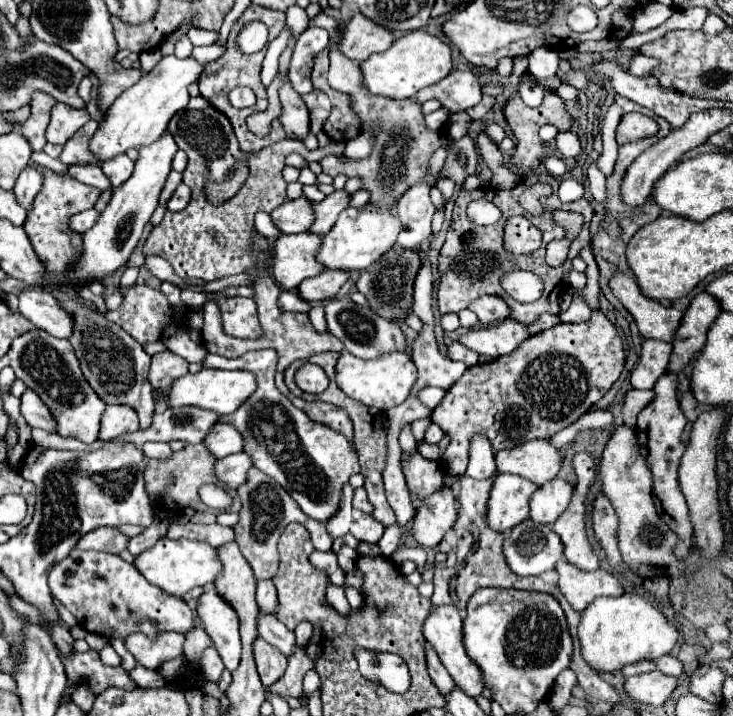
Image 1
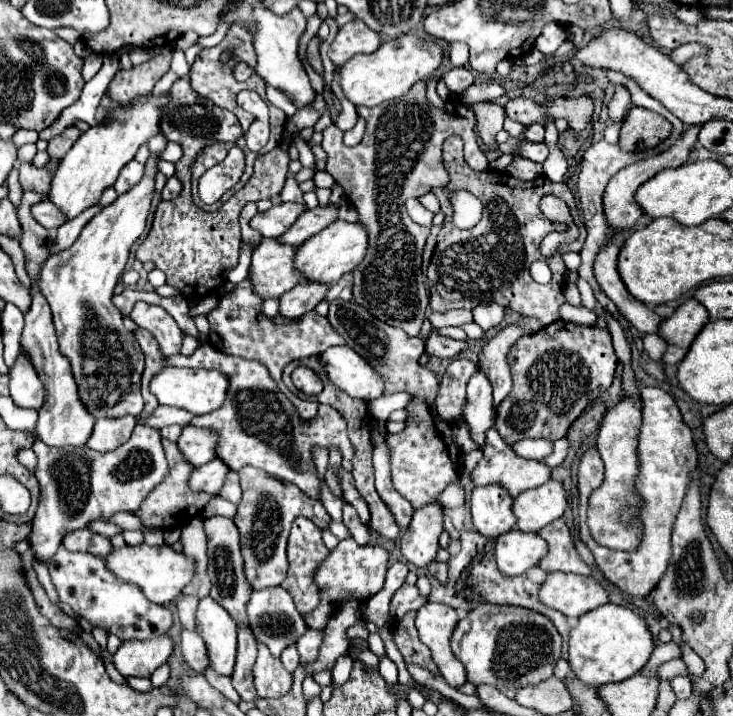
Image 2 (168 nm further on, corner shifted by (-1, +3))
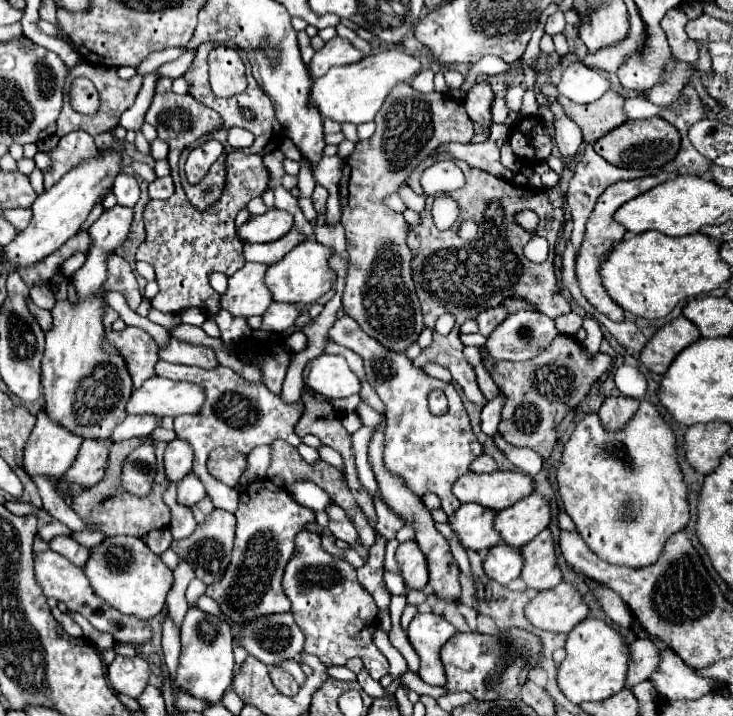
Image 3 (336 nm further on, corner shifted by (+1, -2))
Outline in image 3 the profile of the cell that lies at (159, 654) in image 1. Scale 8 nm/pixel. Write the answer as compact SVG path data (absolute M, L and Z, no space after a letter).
M116 656L108 664L108 682L114 688L114 692L126 694L130 698L138 698L142 690L148 684L148 662L140 656L128 658L128 656Z

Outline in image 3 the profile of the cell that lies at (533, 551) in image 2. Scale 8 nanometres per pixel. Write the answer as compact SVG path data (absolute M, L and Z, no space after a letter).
M500 542L498 546L488 550L488 556L482 568L498 584L508 584L510 580L520 576L522 566L524 566L524 558L520 558L520 550Z

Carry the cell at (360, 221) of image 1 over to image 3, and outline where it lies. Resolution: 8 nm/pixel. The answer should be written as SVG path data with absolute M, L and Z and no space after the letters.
M304 240L296 248L292 248L280 262L272 264L266 270L264 282L274 298L274 302L284 302L284 304L296 304L296 306L306 306L314 304L324 292L328 292L334 282L336 274L328 266L328 256L332 254L330 248L318 244L316 240Z

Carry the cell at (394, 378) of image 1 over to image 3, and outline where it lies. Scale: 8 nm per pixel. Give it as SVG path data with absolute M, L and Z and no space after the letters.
M322 354L306 364L304 384L328 398L346 398L360 390L360 380L348 368L346 360L332 354Z

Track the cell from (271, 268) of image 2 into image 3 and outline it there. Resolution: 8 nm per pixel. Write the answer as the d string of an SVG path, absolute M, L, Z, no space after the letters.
M248 262L230 276L228 290L220 296L222 308L240 318L264 314L264 310L272 304L272 296L264 284L266 268L266 264Z

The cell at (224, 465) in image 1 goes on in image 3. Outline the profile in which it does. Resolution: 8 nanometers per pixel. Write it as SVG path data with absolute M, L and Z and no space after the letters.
M188 474L184 480L180 480L180 484L178 484L178 504L194 506L204 496L206 496L204 484L194 474Z

